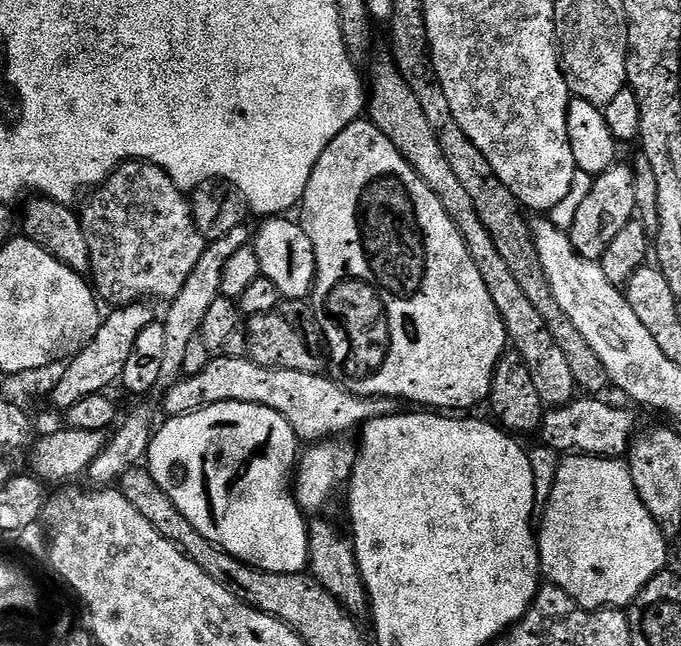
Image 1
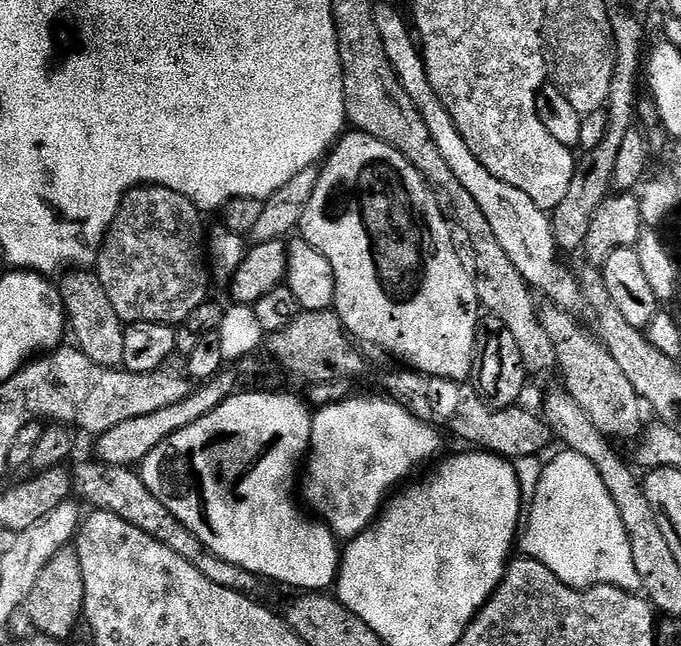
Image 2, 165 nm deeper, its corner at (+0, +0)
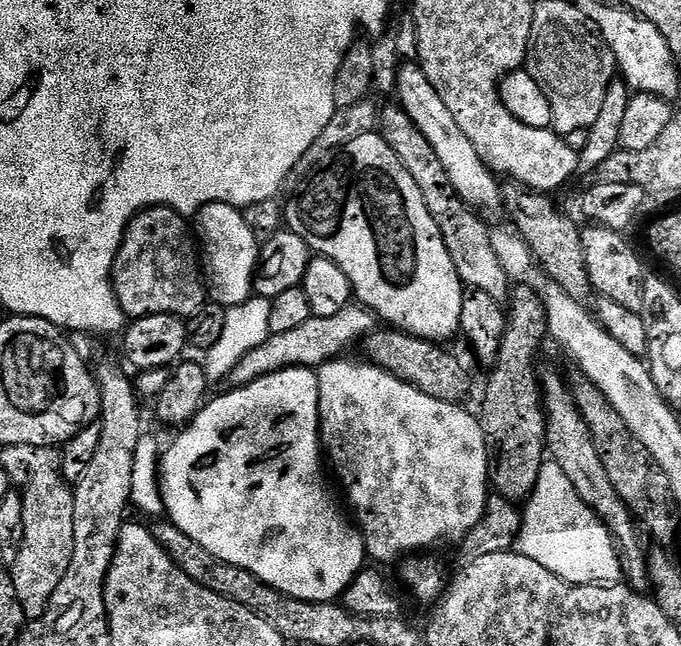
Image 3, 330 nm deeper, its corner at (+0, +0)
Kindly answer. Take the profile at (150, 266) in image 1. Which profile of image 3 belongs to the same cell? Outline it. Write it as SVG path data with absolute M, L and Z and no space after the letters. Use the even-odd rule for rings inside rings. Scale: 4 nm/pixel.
M145 208L129 222L112 267L112 289L127 319L170 314L187 320L208 300L198 240L189 221L173 208Z

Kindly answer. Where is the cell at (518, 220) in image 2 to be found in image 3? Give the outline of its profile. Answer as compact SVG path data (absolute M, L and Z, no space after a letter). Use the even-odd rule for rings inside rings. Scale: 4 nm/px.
M401 63L398 70L398 82L394 96L395 99L400 99L397 100L399 107L403 108L404 113L410 118L410 122L414 122L414 126L418 126L418 130L422 130L426 142L430 142L434 154L438 154L442 167L450 177L451 185L464 199L465 204L481 213L501 211L501 181L484 163L484 159L478 154L478 150L474 150L474 142L470 142L470 138L466 138L466 134L462 134L458 122L454 122L454 118L451 117L450 110L446 110L446 102L442 102L438 90L434 90L434 86L430 86L430 78L426 78L426 74L420 69L419 63L411 63Z

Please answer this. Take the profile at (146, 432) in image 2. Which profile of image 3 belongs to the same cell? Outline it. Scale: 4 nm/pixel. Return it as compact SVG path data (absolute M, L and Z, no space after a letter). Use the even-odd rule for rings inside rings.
M359 302L347 304L338 314L329 314L327 318L312 316L310 322L296 327L283 334L270 334L262 346L254 346L234 366L234 370L228 375L227 383L232 388L241 388L250 382L258 382L258 378L269 376L275 372L281 372L287 368L319 369L321 364L329 364L334 359L343 357L347 348L352 348L361 343L365 336L375 332L378 327L378 318L369 309Z

